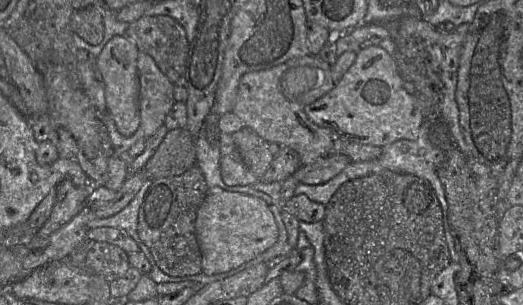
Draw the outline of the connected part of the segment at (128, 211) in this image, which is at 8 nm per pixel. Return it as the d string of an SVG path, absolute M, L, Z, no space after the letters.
M144 176L144 181L140 189L121 211L107 218L90 221L88 229L96 229L99 227L123 229L137 244L142 243L137 234L138 213L141 201L154 179L150 176Z

